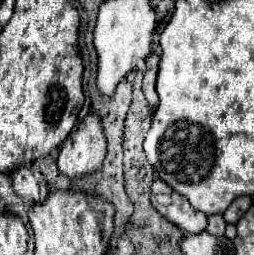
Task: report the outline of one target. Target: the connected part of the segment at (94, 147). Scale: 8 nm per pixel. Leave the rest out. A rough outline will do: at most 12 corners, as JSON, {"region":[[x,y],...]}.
{"region":[[88,113],[58,147],[68,177],[102,167],[106,137]]}

